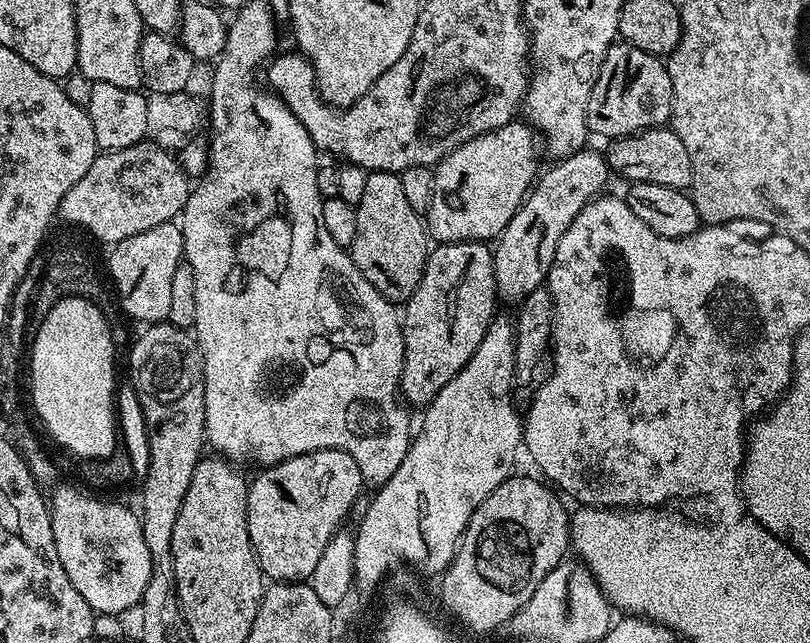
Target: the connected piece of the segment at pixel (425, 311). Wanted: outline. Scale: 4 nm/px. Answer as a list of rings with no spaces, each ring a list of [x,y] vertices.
[[[463,240],[457,244],[440,242],[429,251],[418,290],[414,290],[402,308],[404,365],[400,375],[400,395],[413,409],[423,409],[436,397],[438,390],[454,378],[454,374],[464,369],[474,350],[478,350],[484,340],[488,323],[497,315],[498,297],[492,254],[493,249],[479,240]]]

